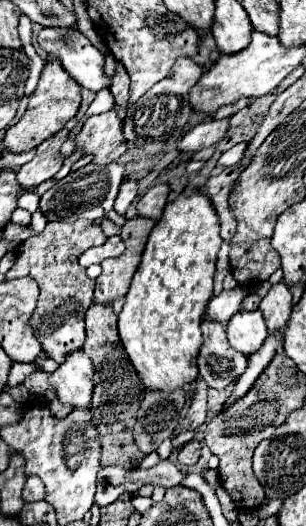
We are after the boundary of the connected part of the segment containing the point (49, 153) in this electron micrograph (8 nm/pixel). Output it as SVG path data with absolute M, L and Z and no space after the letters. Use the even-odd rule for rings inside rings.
M63 128L61 132L39 144L37 156L17 170L17 182L23 188L29 188L53 178L55 172L59 172L59 168L63 166L65 158L61 156L61 146L67 138L69 138L69 130Z

